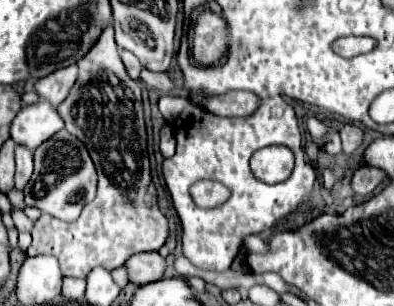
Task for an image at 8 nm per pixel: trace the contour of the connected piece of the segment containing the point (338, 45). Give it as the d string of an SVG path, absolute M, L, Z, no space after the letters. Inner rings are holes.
M339 38L333 42L333 52L337 52L343 58L353 58L357 54L371 52L377 46L373 38Z

